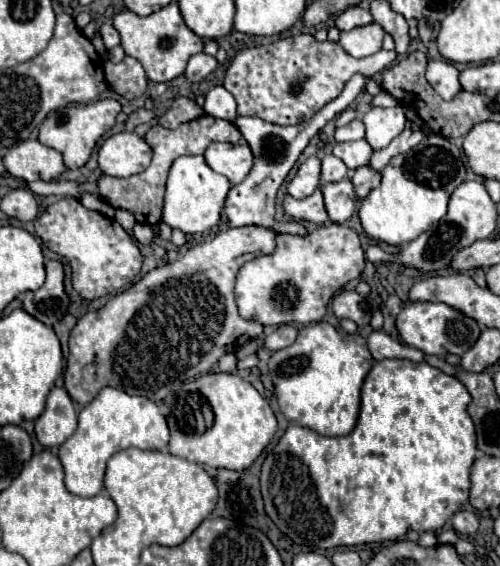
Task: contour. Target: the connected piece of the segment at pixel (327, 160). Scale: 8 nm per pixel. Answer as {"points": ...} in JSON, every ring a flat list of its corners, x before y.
{"points":[[325,155,323,157,323,167,321,167,321,183,333,183,341,181,347,175,347,167,343,167,343,161,335,155]]}

